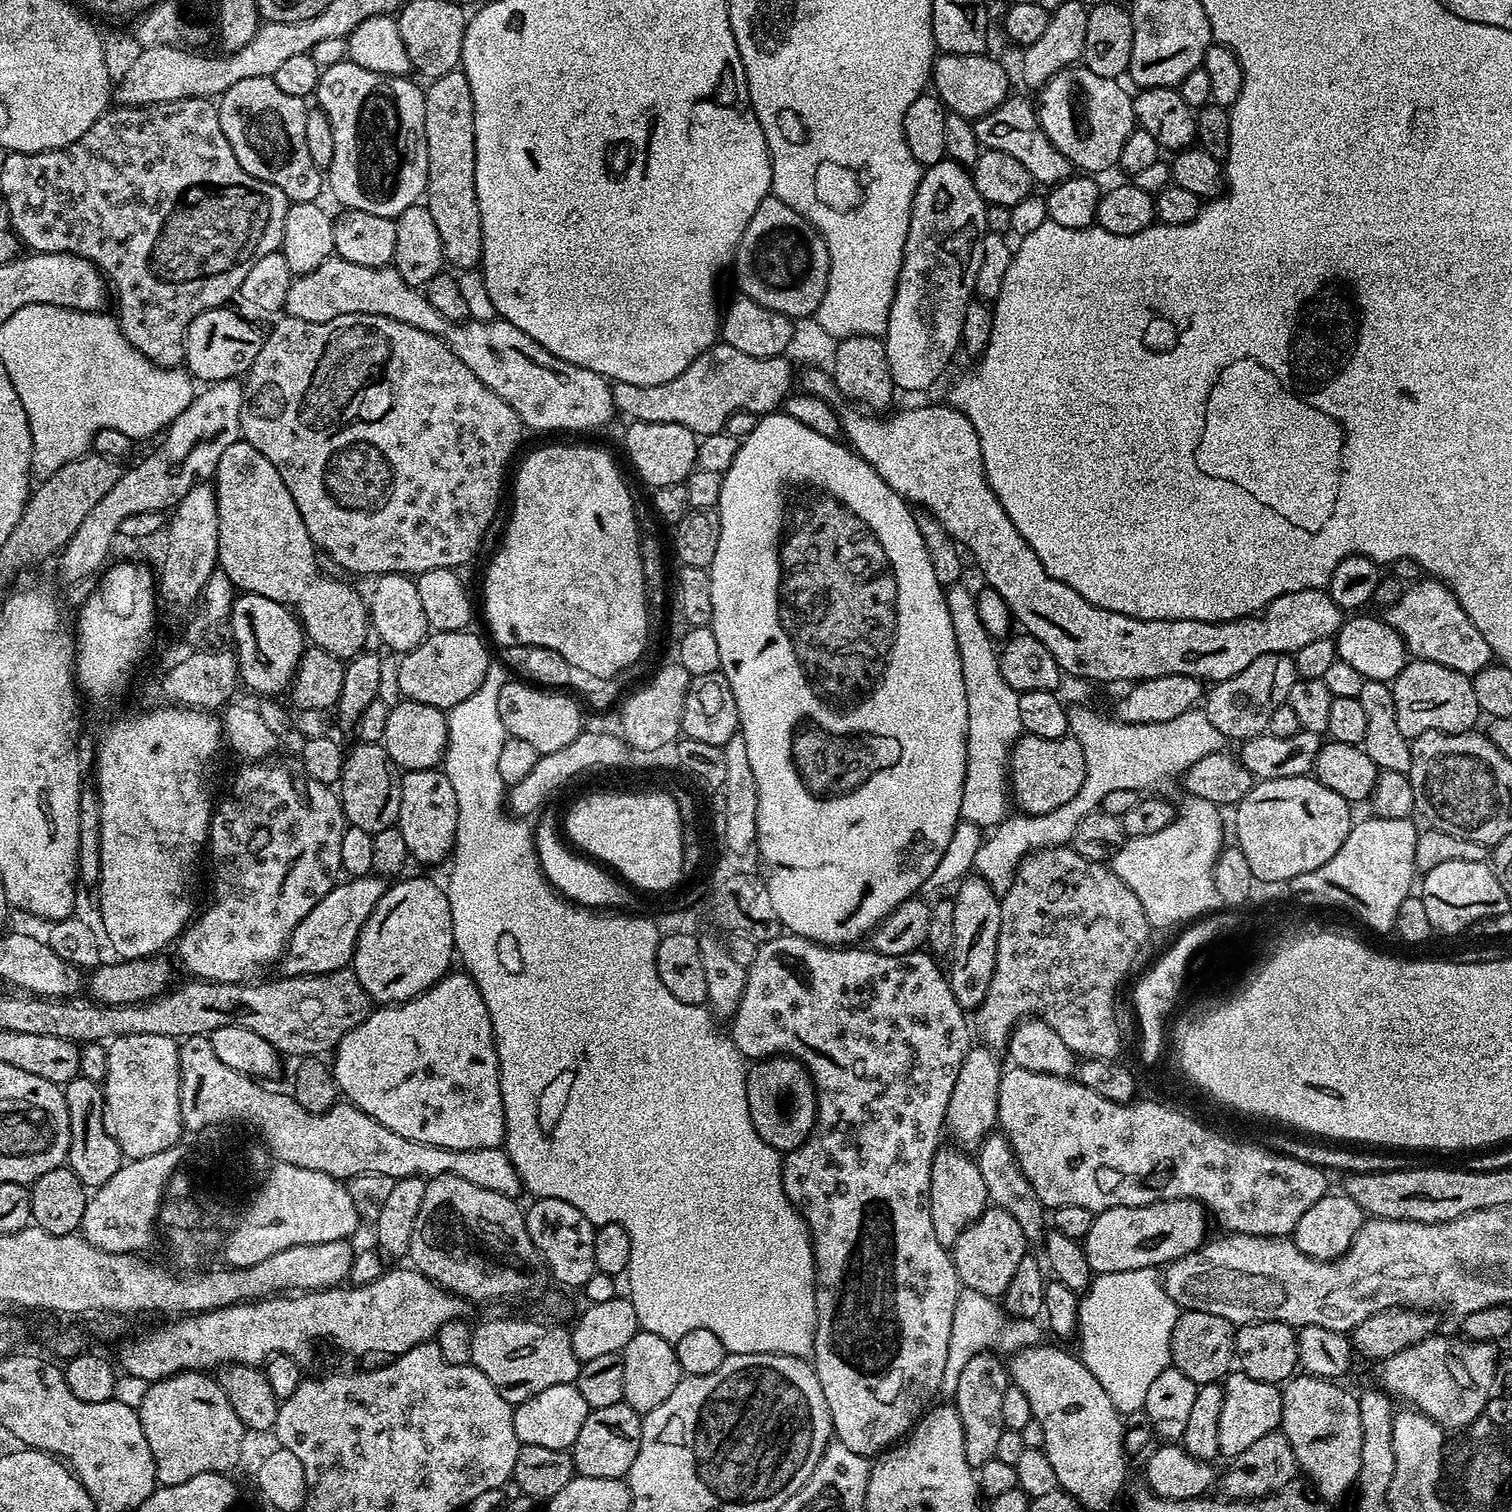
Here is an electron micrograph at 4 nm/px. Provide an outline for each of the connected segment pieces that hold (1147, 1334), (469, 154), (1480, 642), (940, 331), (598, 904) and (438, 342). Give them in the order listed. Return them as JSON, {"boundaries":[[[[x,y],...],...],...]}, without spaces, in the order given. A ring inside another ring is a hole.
{"boundaries":[[[[1154,1268],[1099,1273],[1083,1293],[1078,1355],[1090,1374],[1102,1382],[1102,1390],[1110,1394],[1120,1413],[1139,1413],[1154,1378],[1170,1367],[1170,1342],[1180,1313],[1166,1294],[1161,1273]]],[[[461,69],[444,74],[431,81],[424,91],[426,102],[426,140],[428,187],[426,203],[434,218],[434,227],[442,238],[445,261],[456,270],[472,270],[481,263],[482,254],[482,214],[478,210],[476,197],[476,143],[473,136],[473,94],[464,72]]],[[[1421,578],[1405,587],[1399,602],[1387,609],[1386,619],[1402,638],[1409,657],[1438,662],[1470,677],[1493,663],[1491,646],[1486,638],[1482,638],[1478,626],[1470,622],[1466,610],[1462,610],[1458,598],[1444,585],[1443,580]]],[[[945,158],[923,169],[912,203],[910,230],[904,237],[904,259],[900,261],[896,293],[888,311],[888,330],[883,337],[892,381],[901,393],[926,391],[947,370],[956,348],[958,352],[961,347],[966,306],[976,296],[978,266],[982,266],[982,242],[988,231],[987,209],[967,167]]],[[[543,816],[539,817],[539,819],[541,818],[540,825],[538,823],[535,825],[534,835],[536,837],[536,854],[540,857],[540,871],[543,872],[548,883],[564,899],[585,908],[616,910],[624,906],[628,900],[629,889],[607,867],[601,866],[587,855],[569,847],[558,831],[558,820],[552,816]],[[556,828],[558,833],[556,833]],[[559,835],[562,841],[560,841]]],[[[287,314],[281,315],[280,318],[281,320],[269,330],[268,336],[266,332],[263,337],[258,358],[254,358],[254,362],[248,367],[246,379],[243,381],[244,401],[240,411],[240,435],[250,446],[254,446],[254,450],[258,450],[258,454],[262,454],[262,458],[269,460],[274,470],[278,470],[282,482],[286,482],[286,490],[290,490],[294,498],[294,506],[298,506],[298,514],[302,514],[302,522],[306,522],[306,530],[313,544],[323,555],[325,552],[338,567],[345,568],[356,576],[375,578],[391,572],[419,574],[439,568],[463,569],[463,564],[468,564],[475,558],[476,551],[479,550],[480,543],[483,542],[484,535],[487,534],[488,527],[496,516],[496,507],[500,504],[500,487],[504,484],[504,467],[507,466],[508,459],[515,454],[516,447],[520,444],[520,435],[525,435],[526,429],[520,423],[516,411],[506,402],[502,402],[502,398],[498,398],[498,394],[494,394],[494,390],[490,390],[490,386],[486,386],[486,382],[482,382],[482,378],[478,378],[478,374],[474,374],[474,370],[470,370],[470,366],[466,366],[466,362],[462,362],[462,358],[458,358],[458,354],[454,354],[454,350],[450,350],[450,346],[444,343],[441,337],[430,334],[426,330],[418,330],[418,326],[410,326],[406,322],[398,322],[394,318],[386,318],[378,314],[342,314],[338,318],[330,318],[330,322],[302,322],[302,318],[294,318]]]]}

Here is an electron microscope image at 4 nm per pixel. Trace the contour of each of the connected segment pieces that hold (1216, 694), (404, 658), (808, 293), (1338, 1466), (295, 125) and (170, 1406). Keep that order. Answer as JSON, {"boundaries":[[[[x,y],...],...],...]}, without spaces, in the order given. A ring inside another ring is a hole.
{"boundaries":[[[[1287,653],[1262,654],[1250,662],[1245,670],[1234,678],[1213,683],[1202,700],[1202,709],[1214,728],[1221,732],[1223,739],[1243,742],[1263,735],[1269,726],[1270,718],[1276,708],[1287,701],[1290,687],[1297,680],[1295,659]]],[[[472,630],[432,632],[414,650],[399,657],[396,669],[401,697],[441,710],[453,708],[482,686],[489,663],[488,648],[483,638],[475,636]]],[[[769,194],[758,206],[758,210],[754,210],[754,218],[750,218],[736,247],[735,264],[736,284],[740,287],[739,291],[743,295],[749,296],[754,302],[789,318],[811,317],[815,313],[824,291],[826,253],[820,233],[808,223],[806,218],[802,218],[802,214],[790,210],[790,206],[786,206],[786,202]]],[[[1307,1374],[1293,1375],[1283,1385],[1282,1414],[1279,1431],[1284,1433],[1286,1442],[1290,1442],[1290,1450],[1294,1450],[1297,1469],[1308,1475],[1310,1483],[1316,1487],[1315,1495],[1321,1501],[1333,1502],[1343,1494],[1344,1488],[1357,1483],[1360,1474],[1360,1455],[1362,1454],[1362,1414],[1357,1393],[1347,1392],[1336,1380],[1323,1380],[1321,1376]]],[[[271,76],[242,79],[219,97],[218,107],[222,134],[238,158],[238,166],[270,186],[278,186],[290,202],[313,202],[322,188],[322,172],[310,162],[306,147],[306,114],[309,105],[305,97],[285,94],[274,86]]],[[[179,1372],[153,1380],[138,1411],[161,1485],[190,1482],[198,1474],[227,1473],[232,1470],[228,1468],[237,1467],[246,1429],[238,1414],[234,1414],[230,1398],[226,1398],[222,1386],[211,1375]]]]}

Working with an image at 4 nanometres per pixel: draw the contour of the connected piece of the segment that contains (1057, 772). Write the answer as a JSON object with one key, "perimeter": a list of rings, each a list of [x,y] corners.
{"perimeter":[[[1021,735],[1008,753],[1006,767],[1011,799],[1021,813],[1029,816],[1045,816],[1050,810],[1058,810],[1058,806],[1070,802],[1090,771],[1082,746],[1070,735],[1062,738]]]}

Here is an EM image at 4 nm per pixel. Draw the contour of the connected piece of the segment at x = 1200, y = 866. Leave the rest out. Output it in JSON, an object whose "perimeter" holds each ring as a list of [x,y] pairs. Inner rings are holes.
{"perimeter":[[[1189,795],[1184,805],[1179,805],[1178,815],[1166,830],[1158,830],[1158,834],[1150,834],[1133,840],[1125,839],[1124,845],[1116,851],[1110,861],[1110,867],[1130,890],[1134,890],[1134,898],[1142,902],[1142,910],[1146,910],[1146,918],[1153,929],[1160,930],[1167,924],[1183,925],[1185,922],[1199,920],[1221,907],[1220,895],[1214,886],[1216,860],[1220,857],[1221,848],[1225,847],[1224,820],[1220,817],[1221,809],[1210,801]]]}

